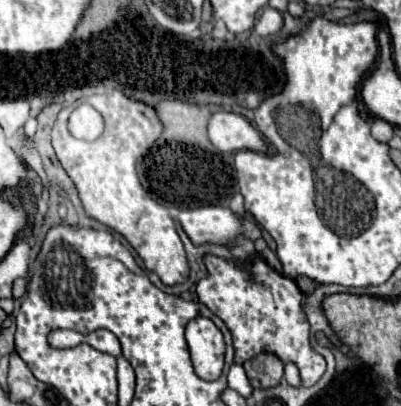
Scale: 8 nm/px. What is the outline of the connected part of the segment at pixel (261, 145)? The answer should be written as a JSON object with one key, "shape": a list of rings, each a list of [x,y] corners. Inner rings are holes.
{"shape":[[[214,113],[208,123],[208,139],[216,149],[226,153],[234,153],[241,149],[269,153],[270,146],[258,129],[244,115],[238,113]]]}

